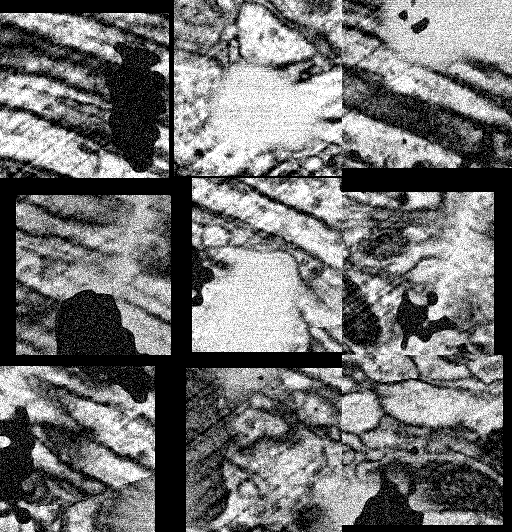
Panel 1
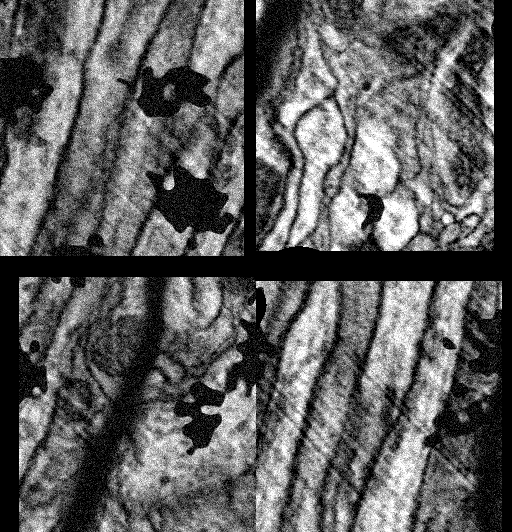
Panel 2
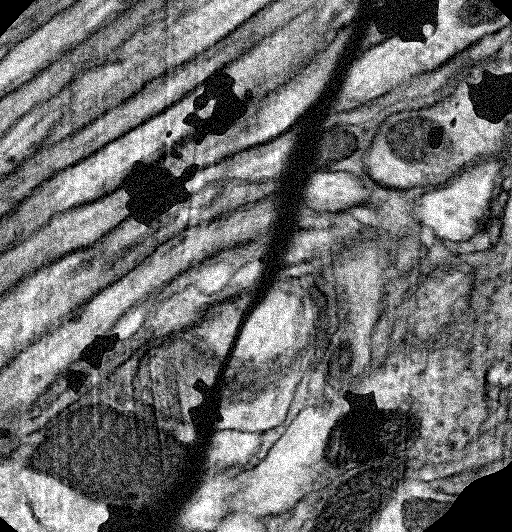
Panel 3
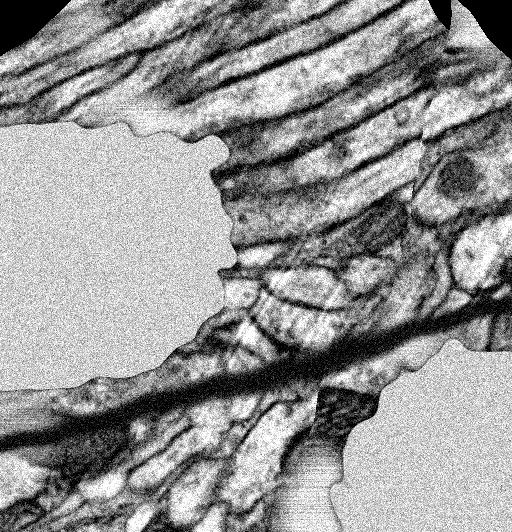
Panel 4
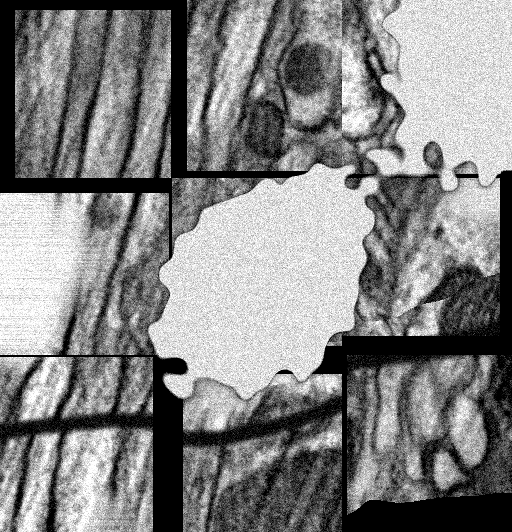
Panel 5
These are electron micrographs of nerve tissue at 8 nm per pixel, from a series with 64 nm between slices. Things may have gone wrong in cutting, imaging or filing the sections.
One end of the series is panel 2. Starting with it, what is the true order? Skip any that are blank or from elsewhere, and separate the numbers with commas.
2, 1, 3, 5, 4

